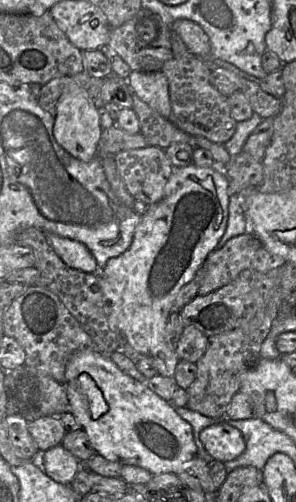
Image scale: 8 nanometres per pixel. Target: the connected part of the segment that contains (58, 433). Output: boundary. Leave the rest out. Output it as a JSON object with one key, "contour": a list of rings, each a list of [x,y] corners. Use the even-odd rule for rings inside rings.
{"contour":[[[50,415],[30,419],[27,427],[41,452],[61,444],[67,431],[59,417]]]}

